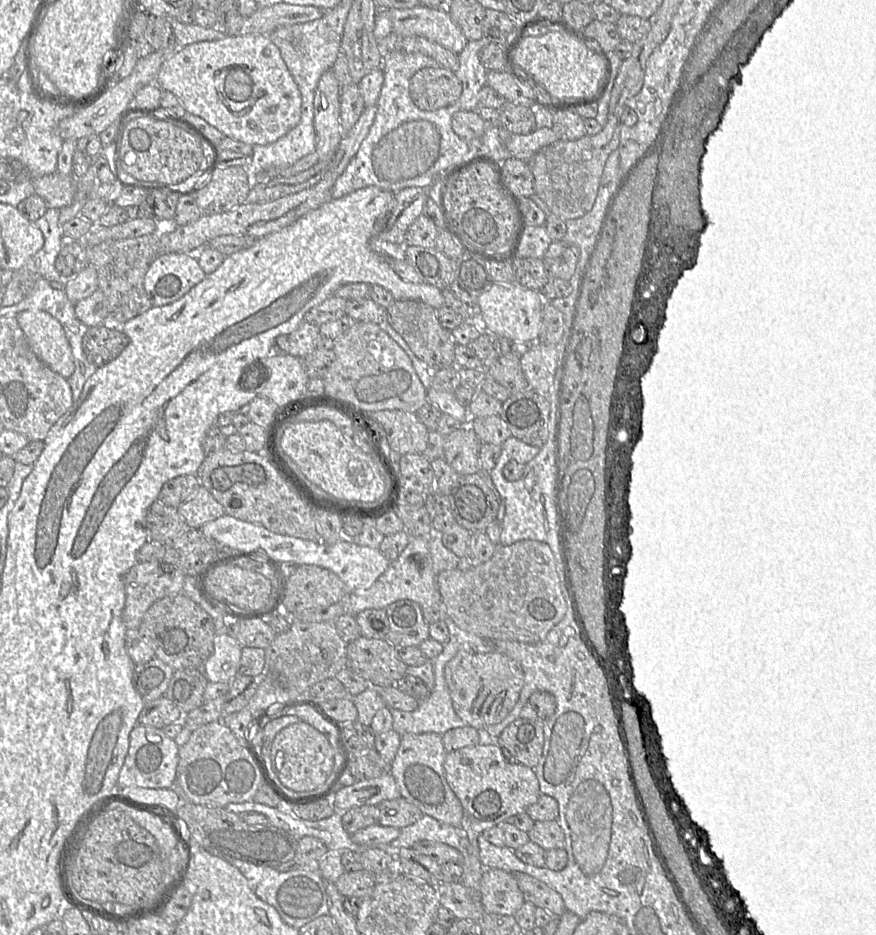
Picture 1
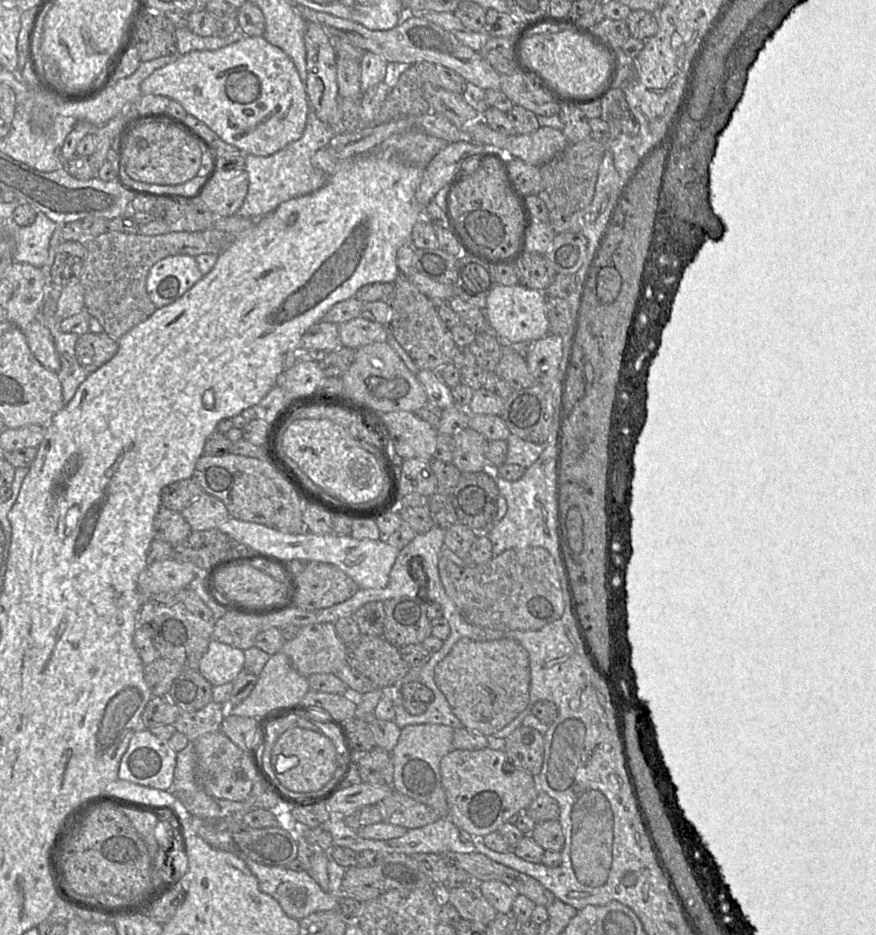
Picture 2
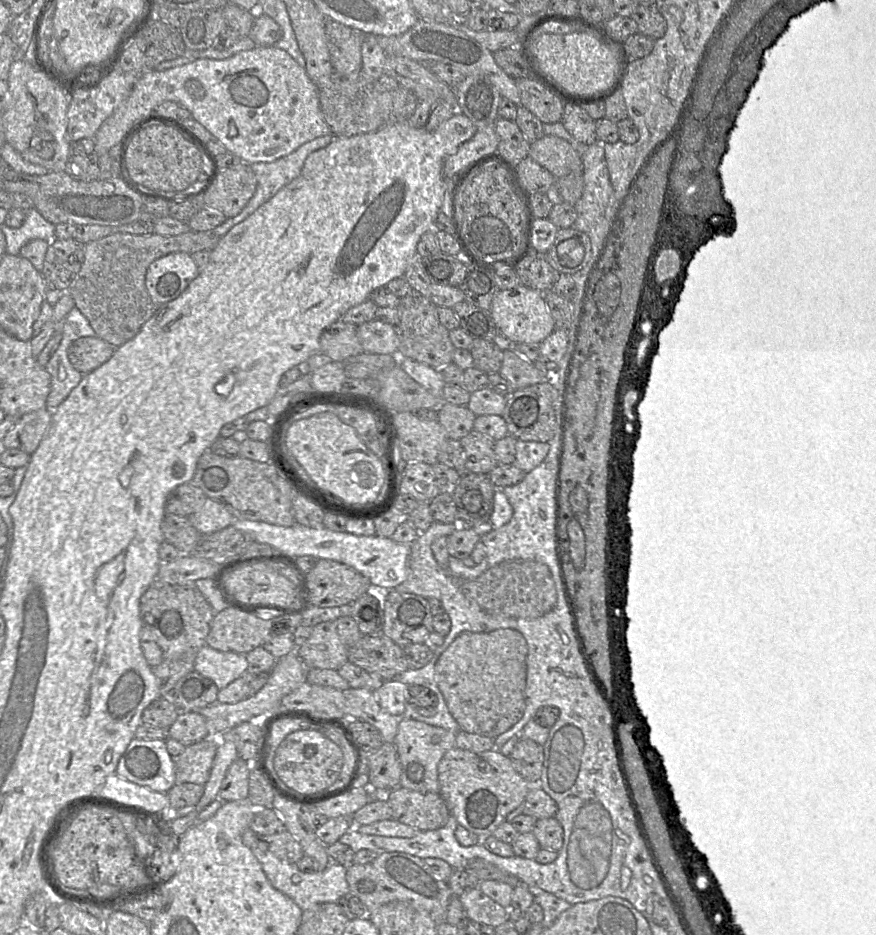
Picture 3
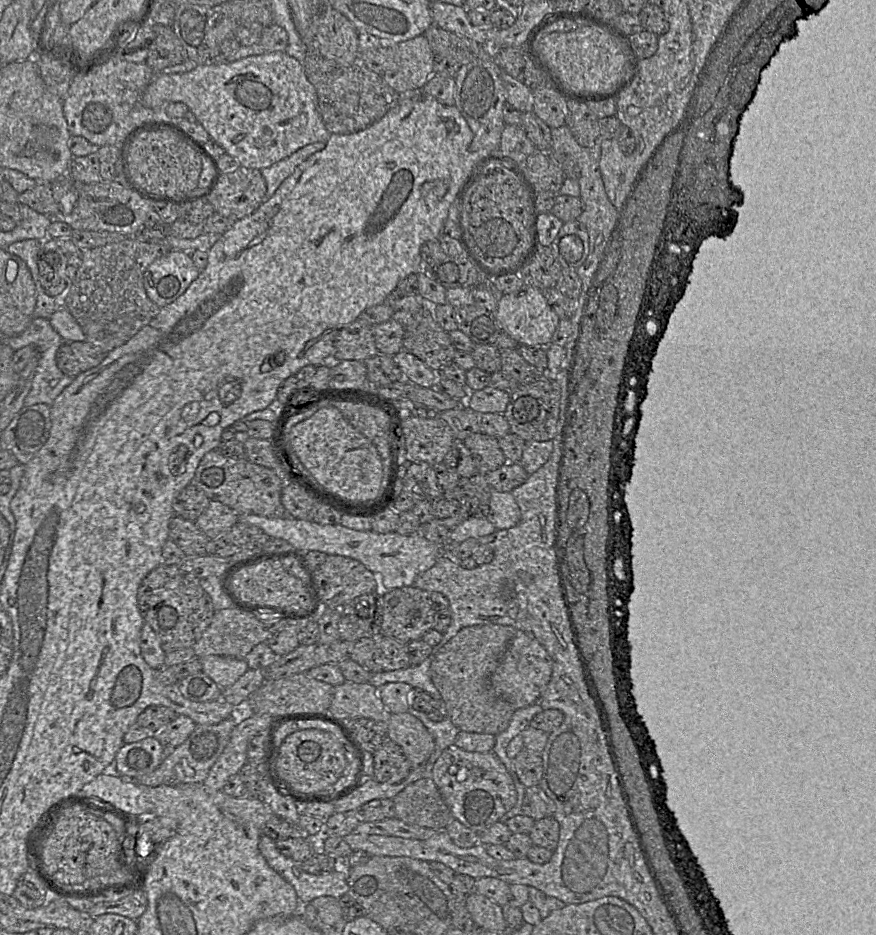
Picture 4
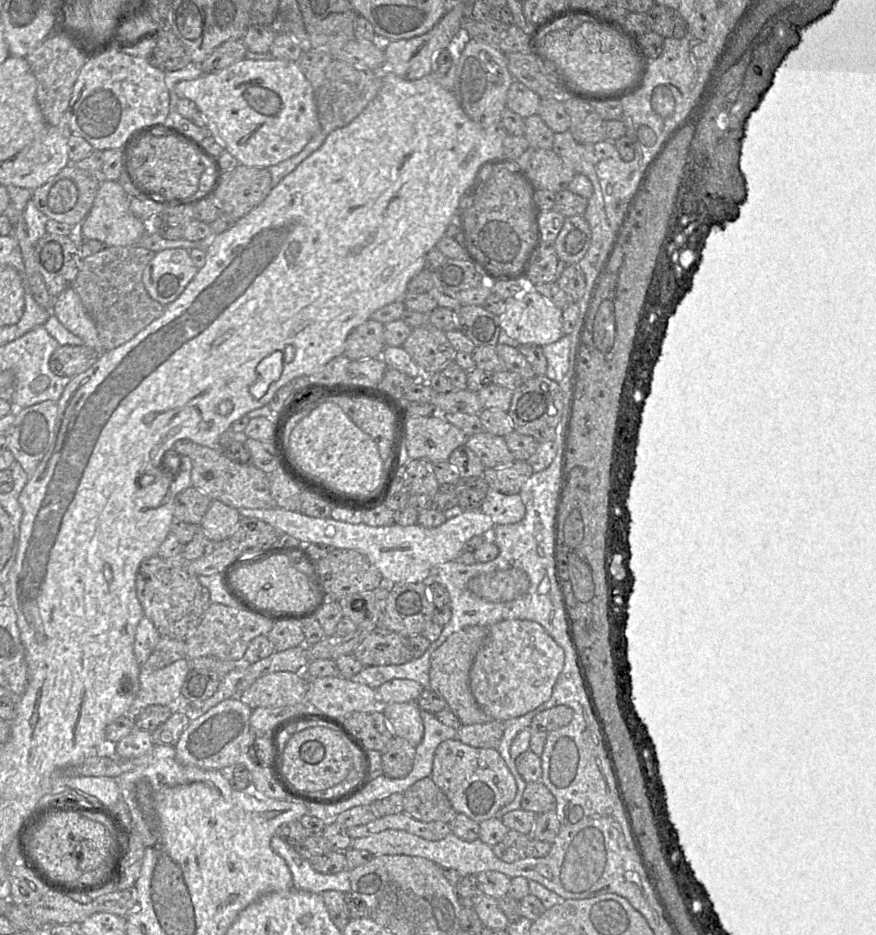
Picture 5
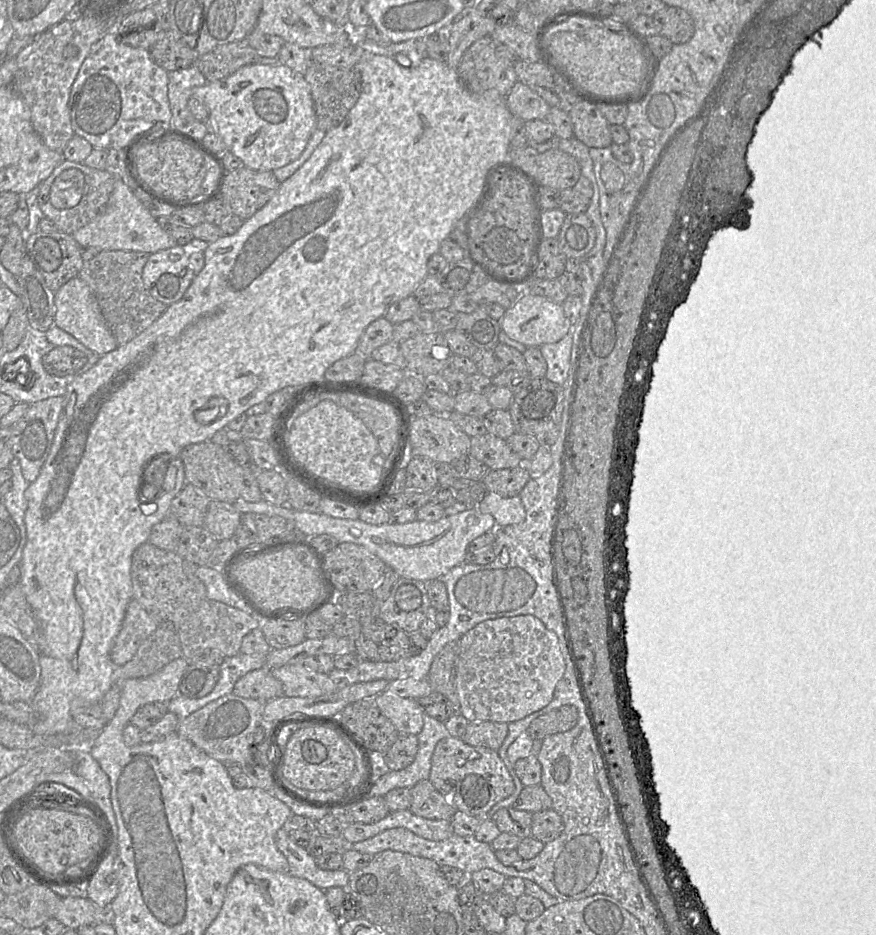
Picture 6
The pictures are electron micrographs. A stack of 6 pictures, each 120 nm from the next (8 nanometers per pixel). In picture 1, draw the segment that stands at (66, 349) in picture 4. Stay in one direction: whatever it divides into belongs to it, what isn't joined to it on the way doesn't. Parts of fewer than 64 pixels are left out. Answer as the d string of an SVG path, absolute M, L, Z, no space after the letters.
M114 324L89 327L82 340L88 361L98 368L116 359L128 343L128 336Z

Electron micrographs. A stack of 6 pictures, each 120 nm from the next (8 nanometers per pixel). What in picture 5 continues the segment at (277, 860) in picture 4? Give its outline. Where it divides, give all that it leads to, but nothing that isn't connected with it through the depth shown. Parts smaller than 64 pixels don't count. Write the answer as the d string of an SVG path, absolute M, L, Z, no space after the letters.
M278 836L272 837L270 845L289 867L294 889L316 894L327 890L350 893L349 869L334 874L319 873L313 869L309 860L301 857L292 846Z

